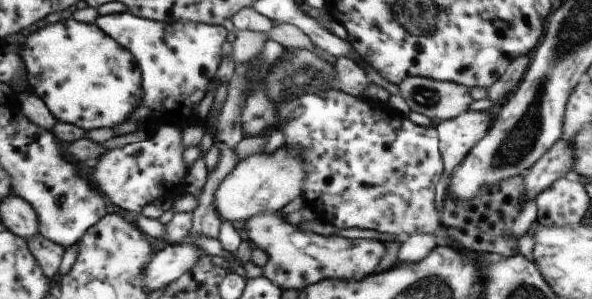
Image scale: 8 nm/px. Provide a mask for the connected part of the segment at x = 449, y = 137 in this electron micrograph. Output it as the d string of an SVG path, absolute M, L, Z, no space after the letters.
M467 110L455 118L441 121L435 125L438 136L438 149L442 158L443 172L435 184L436 209L442 207L446 189L446 179L458 167L470 151L479 142L490 127L488 111Z

